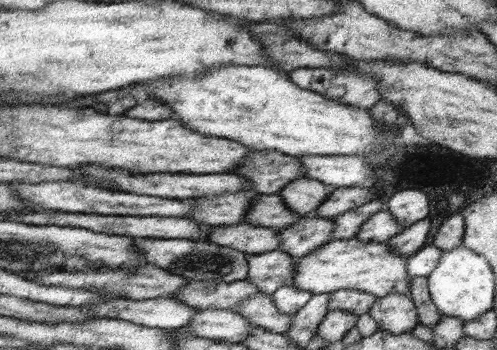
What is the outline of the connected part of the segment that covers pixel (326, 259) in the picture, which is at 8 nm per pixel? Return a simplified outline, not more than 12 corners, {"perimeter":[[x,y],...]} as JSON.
{"perimeter":[[333,239],[294,258],[290,287],[409,294],[408,256]]}

